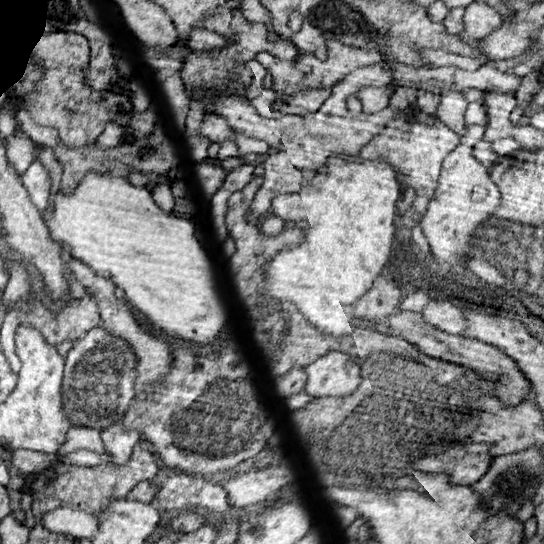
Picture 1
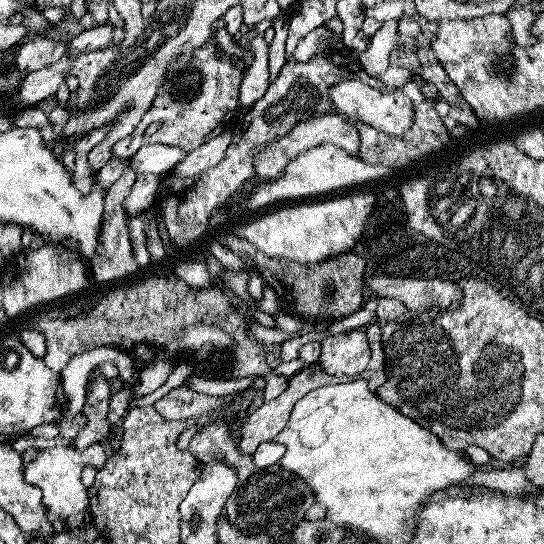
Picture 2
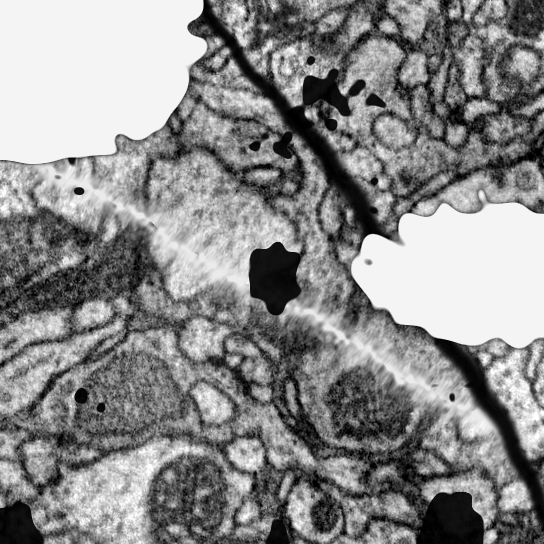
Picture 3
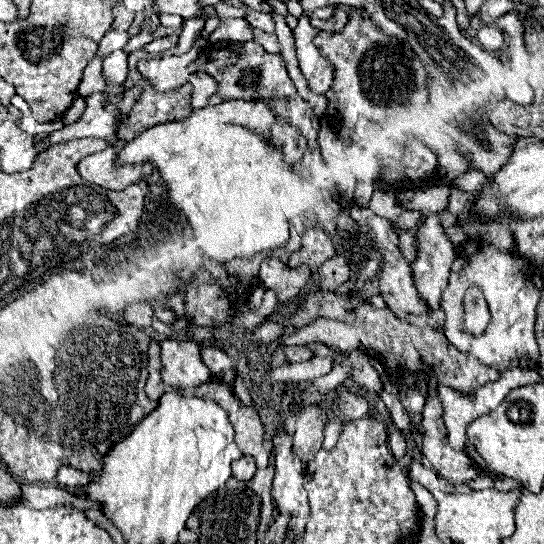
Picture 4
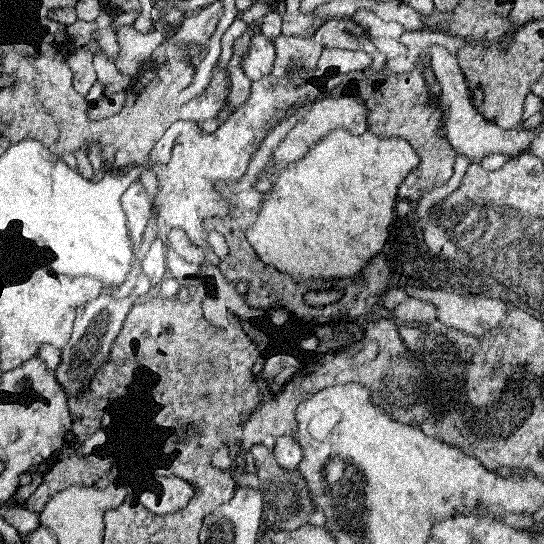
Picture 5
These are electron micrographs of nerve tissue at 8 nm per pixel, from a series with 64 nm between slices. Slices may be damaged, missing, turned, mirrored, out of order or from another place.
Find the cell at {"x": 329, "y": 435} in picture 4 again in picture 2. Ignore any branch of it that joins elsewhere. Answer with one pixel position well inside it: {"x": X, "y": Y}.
{"x": 183, "y": 443}

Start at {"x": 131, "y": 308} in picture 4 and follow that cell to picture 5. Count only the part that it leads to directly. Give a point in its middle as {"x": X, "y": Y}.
{"x": 415, "y": 311}

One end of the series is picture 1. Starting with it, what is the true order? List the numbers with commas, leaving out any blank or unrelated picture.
1, 3, 5, 2, 4

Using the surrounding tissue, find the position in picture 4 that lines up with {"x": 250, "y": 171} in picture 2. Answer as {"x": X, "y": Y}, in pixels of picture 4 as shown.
{"x": 297, "y": 164}

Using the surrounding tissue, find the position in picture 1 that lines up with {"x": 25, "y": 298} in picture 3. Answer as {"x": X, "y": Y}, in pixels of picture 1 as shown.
{"x": 497, "y": 296}

